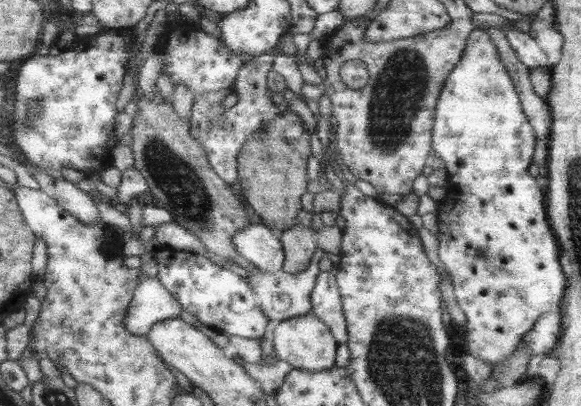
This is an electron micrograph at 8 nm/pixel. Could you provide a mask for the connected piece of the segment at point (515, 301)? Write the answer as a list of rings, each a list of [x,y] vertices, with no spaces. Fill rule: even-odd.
[[[479,27],[473,28],[465,40],[465,47],[461,52],[459,61],[453,66],[449,75],[444,79],[440,92],[436,97],[430,146],[434,151],[434,155],[439,157],[444,163],[448,180],[447,186],[449,189],[445,198],[440,204],[437,204],[435,211],[437,217],[437,256],[439,262],[450,275],[457,305],[465,315],[466,349],[473,357],[484,359],[487,363],[491,364],[492,368],[507,359],[508,355],[511,355],[514,347],[518,345],[520,337],[532,329],[532,326],[537,323],[539,317],[542,317],[542,315],[547,312],[559,310],[564,300],[565,278],[564,272],[560,266],[558,241],[556,240],[555,234],[550,229],[549,223],[547,223],[544,193],[539,190],[539,187],[537,187],[535,183],[535,179],[527,172],[527,167],[532,164],[531,154],[533,153],[533,143],[535,143],[535,139],[534,131],[529,125],[527,118],[524,116],[524,113],[521,111],[518,95],[512,86],[511,78],[508,76],[504,65],[500,62],[497,50],[491,38],[488,36],[487,32],[480,30]]]

